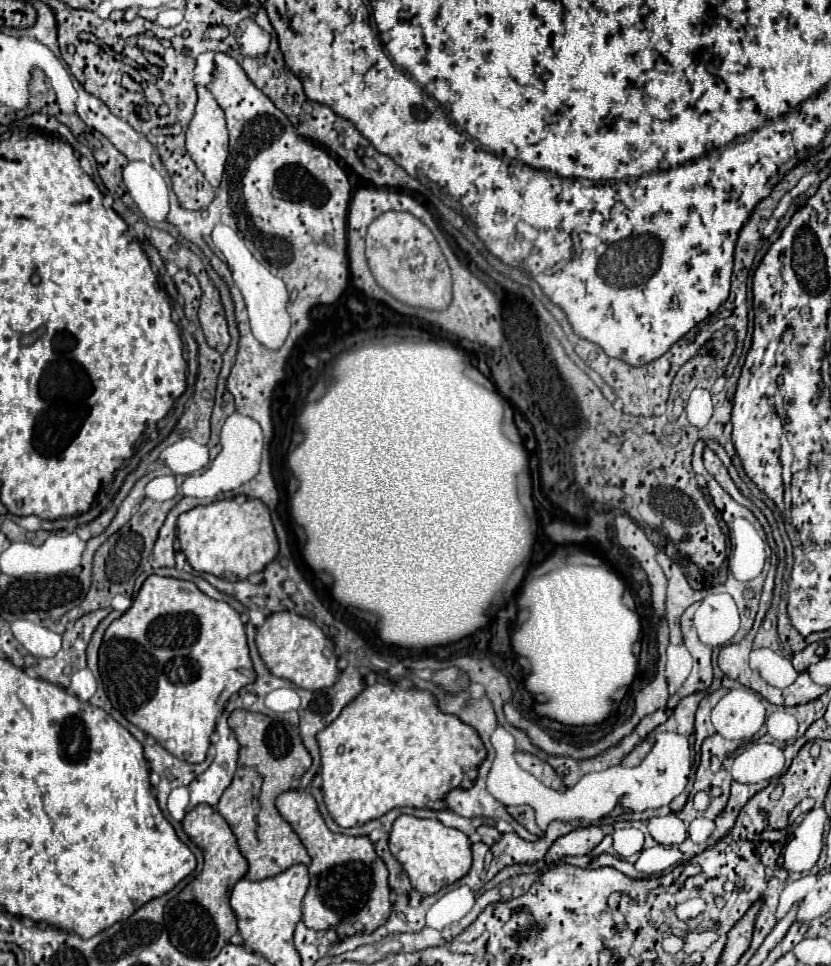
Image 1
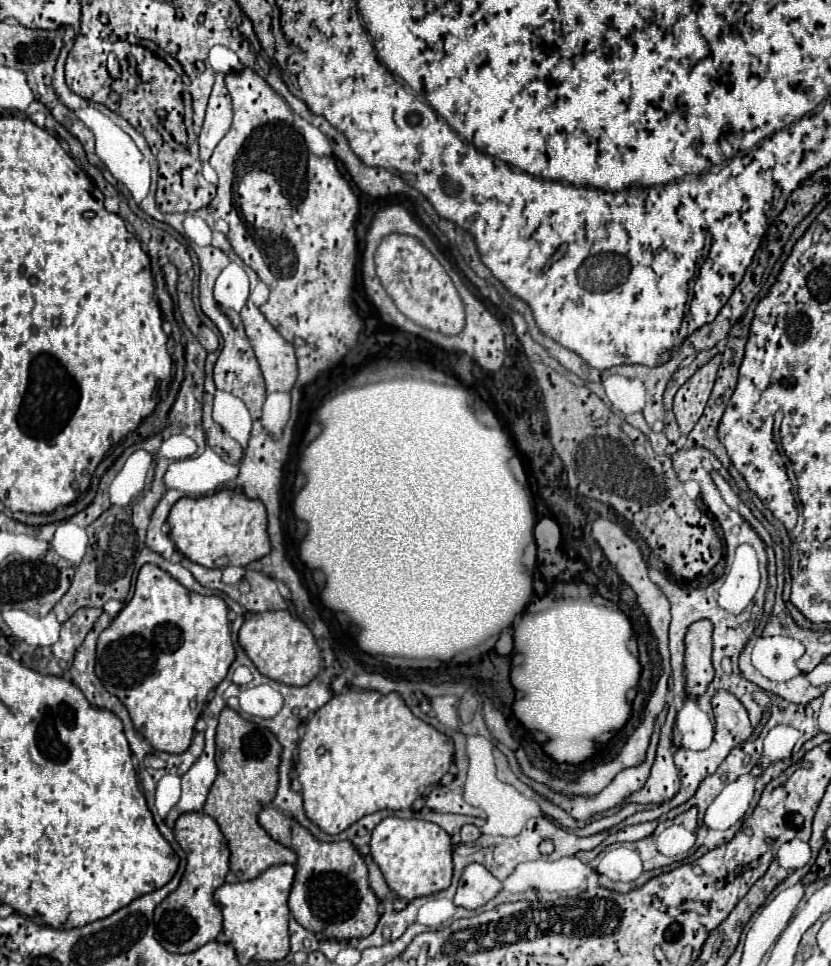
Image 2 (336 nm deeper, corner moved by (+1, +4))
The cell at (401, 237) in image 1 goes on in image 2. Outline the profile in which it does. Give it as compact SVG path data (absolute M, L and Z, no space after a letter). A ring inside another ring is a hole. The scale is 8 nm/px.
M390 233L386 235L376 249L376 273L386 289L386 293L394 299L396 307L414 323L434 329L446 335L454 335L462 331L464 325L464 305L454 289L444 267L438 259L412 235Z

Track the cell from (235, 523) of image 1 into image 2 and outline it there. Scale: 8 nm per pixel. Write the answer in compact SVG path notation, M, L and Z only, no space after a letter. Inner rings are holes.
M222 489L216 495L190 499L182 497L174 503L168 515L170 537L180 553L184 553L190 561L204 565L208 569L240 565L246 567L252 561L258 561L270 553L270 539L268 539L268 519L266 507L262 501L248 499L244 495L236 495L230 489Z

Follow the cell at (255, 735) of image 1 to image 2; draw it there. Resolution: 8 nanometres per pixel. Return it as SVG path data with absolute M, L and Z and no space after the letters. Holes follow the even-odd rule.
M224 707L220 713L218 733L218 777L208 793L204 813L214 817L228 839L230 847L230 871L226 875L228 883L256 879L262 871L280 863L296 863L296 853L276 839L272 839L258 823L258 813L272 803L278 789L278 767L282 745L276 735L252 721L242 719L234 709Z

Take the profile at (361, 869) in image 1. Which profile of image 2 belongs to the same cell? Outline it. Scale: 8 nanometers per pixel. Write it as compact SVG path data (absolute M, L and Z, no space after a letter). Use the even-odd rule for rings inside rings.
M264 807L258 815L260 825L268 835L288 849L296 851L296 877L288 899L292 917L308 931L324 933L332 939L368 937L380 919L380 899L368 885L368 867L364 857L350 841L324 843L318 841L306 827L298 825L294 817L284 815L276 807Z

